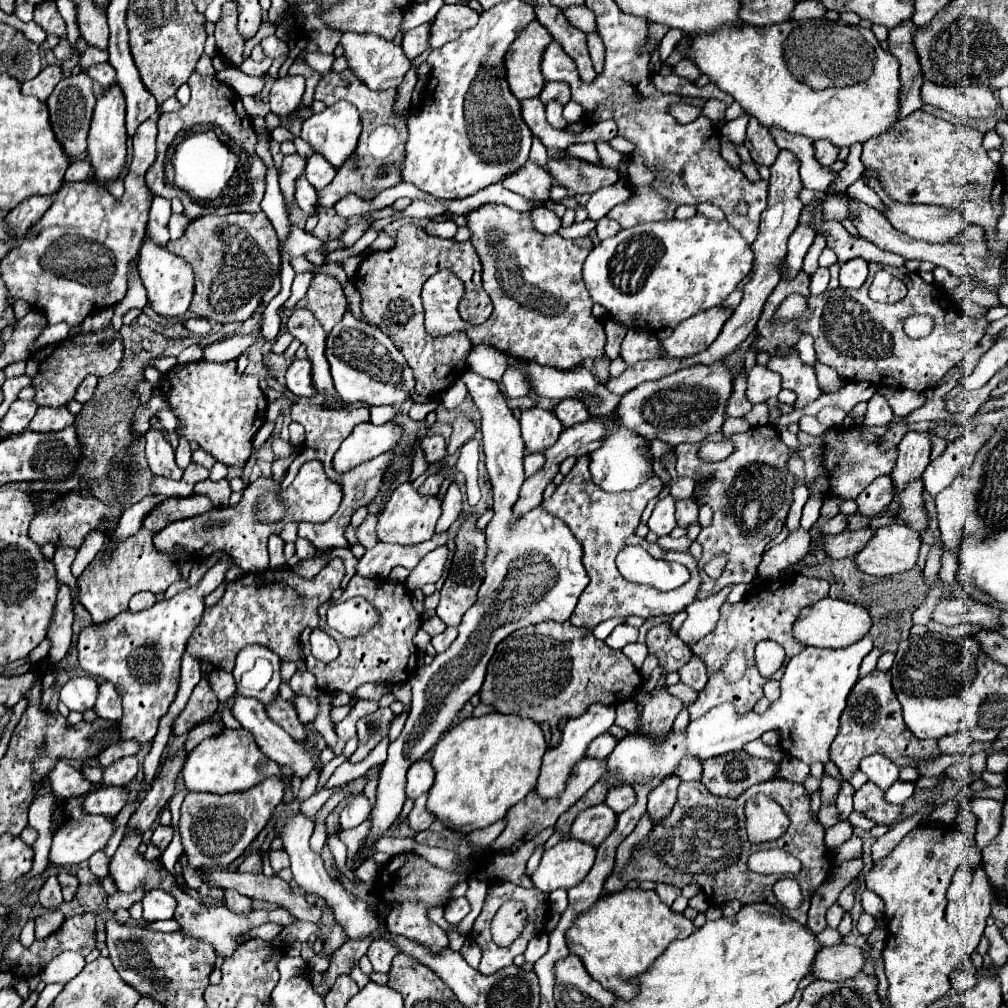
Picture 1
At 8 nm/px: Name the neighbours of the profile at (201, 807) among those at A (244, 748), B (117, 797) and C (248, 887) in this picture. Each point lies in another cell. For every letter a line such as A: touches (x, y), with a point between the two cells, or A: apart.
A: touches (235, 792)
B: apart
C: touches (217, 868)

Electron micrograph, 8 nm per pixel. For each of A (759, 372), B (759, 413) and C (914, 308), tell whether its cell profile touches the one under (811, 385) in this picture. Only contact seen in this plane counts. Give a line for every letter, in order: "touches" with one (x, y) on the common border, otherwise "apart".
A: touches (777, 374)
B: apart
C: touches (783, 354)

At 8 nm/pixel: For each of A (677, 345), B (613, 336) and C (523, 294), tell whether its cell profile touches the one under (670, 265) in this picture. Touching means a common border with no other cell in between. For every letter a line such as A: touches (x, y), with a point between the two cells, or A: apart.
A: touches (696, 314)
B: touches (619, 322)
C: touches (582, 277)

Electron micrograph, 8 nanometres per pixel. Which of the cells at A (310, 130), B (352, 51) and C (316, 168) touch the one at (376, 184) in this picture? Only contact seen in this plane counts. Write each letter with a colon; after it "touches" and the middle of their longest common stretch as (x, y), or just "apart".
A: touches (360, 124)
B: touches (366, 84)
C: touches (330, 183)

